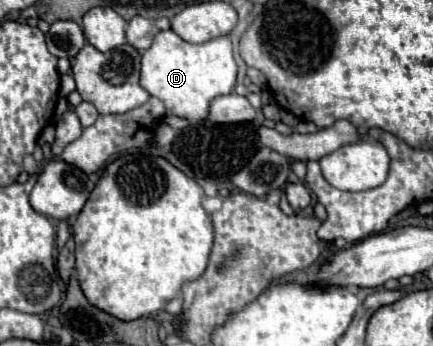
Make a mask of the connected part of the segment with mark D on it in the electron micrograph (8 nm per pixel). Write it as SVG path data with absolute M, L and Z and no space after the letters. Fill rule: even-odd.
M160 31L154 37L152 47L142 55L140 85L150 95L158 97L170 115L200 121L208 117L212 99L234 91L236 73L238 65L228 37L216 37L214 41L192 45L182 41L174 31Z

